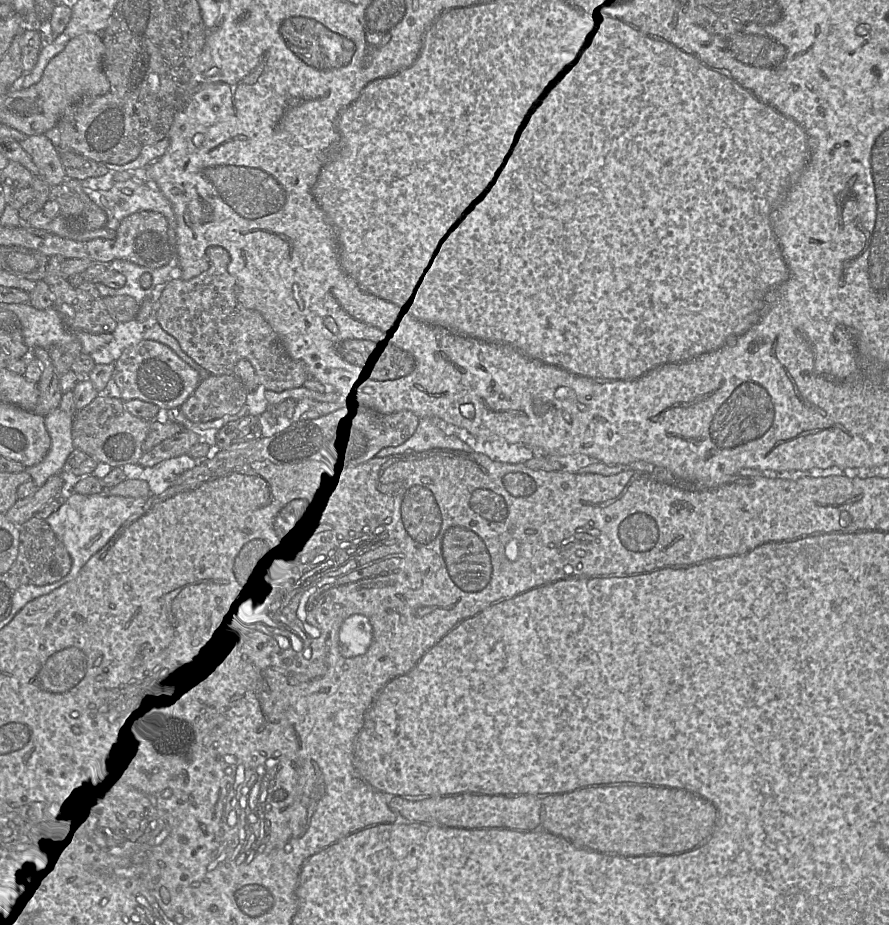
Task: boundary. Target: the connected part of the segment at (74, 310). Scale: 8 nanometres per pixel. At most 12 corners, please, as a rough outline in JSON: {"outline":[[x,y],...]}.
{"outline":[[61,256],[44,280],[70,333],[112,334],[118,322],[102,297],[71,286]]}

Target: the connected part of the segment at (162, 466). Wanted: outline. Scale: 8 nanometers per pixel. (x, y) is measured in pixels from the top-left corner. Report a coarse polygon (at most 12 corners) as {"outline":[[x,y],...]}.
{"outline":[[186,454],[153,467],[127,464],[126,479],[146,481],[160,495],[203,460]]}

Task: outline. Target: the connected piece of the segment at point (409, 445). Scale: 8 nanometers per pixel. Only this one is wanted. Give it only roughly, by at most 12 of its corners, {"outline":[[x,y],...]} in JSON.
{"outline":[[420,418],[416,432],[400,446],[390,446],[379,457],[450,449],[475,452],[455,435],[448,423]]}

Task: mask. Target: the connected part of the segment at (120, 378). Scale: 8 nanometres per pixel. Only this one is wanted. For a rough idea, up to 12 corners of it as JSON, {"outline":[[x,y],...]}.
{"outline":[[143,339],[115,362],[123,402],[181,407],[202,379]]}

